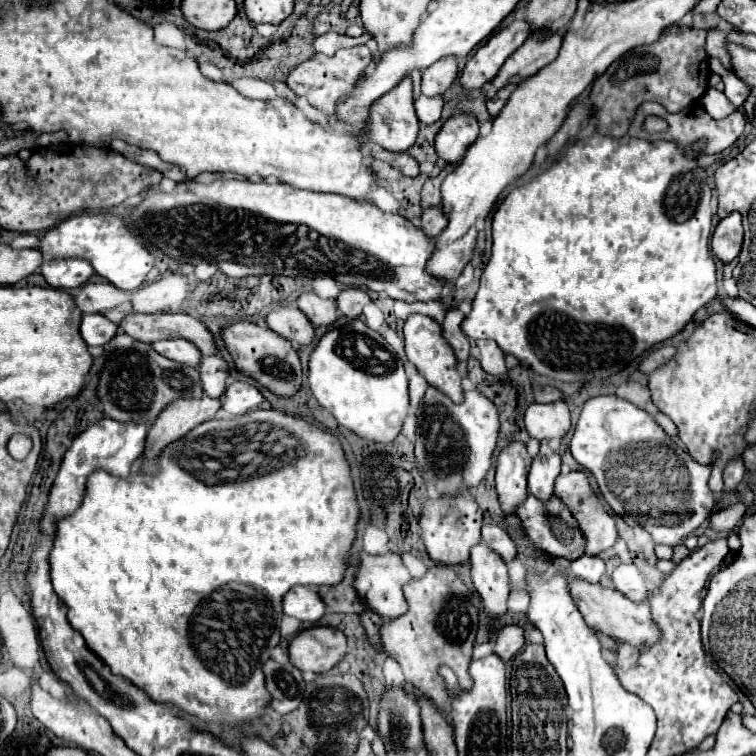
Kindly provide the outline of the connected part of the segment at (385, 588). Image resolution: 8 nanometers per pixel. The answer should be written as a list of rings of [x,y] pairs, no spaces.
[[[361,550],[359,562],[361,562],[361,568],[355,572],[355,590],[363,600],[363,604],[383,618],[399,618],[401,614],[405,614],[407,602],[401,588],[405,582],[411,580],[411,576],[405,564],[401,562],[401,556],[391,550],[385,554],[367,554],[365,550]]]

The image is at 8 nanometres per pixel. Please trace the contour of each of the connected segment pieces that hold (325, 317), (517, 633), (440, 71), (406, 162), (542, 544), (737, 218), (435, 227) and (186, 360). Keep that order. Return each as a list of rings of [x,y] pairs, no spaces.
[[[305,292],[297,298],[299,310],[313,326],[329,326],[337,320],[337,306],[333,300],[323,300],[315,292]]]
[[[505,626],[497,632],[497,638],[495,638],[495,654],[501,658],[501,660],[511,660],[519,648],[525,644],[525,636],[523,636],[523,628],[519,626]]]
[[[453,56],[441,58],[433,66],[423,70],[423,82],[421,82],[421,94],[423,96],[437,96],[443,94],[453,80],[457,78],[457,62]]]
[[[373,150],[371,154],[373,154],[373,158],[377,158],[377,160],[389,162],[393,168],[401,170],[405,176],[415,178],[415,176],[421,174],[419,162],[417,162],[413,156],[409,156],[407,152],[403,152],[403,154],[393,154],[393,152],[387,152],[387,150]]]
[[[533,494],[527,496],[527,500],[515,510],[523,532],[533,540],[533,544],[537,548],[541,548],[543,552],[547,552],[549,556],[555,558],[567,558],[567,560],[577,560],[579,556],[583,556],[585,552],[585,538],[577,526],[577,520],[573,518],[573,514],[569,512],[569,508],[557,498],[551,496],[549,500],[539,500]]]
[[[733,212],[725,216],[711,238],[711,250],[721,262],[731,262],[739,256],[743,244],[743,228],[741,228],[741,214]]]
[[[441,204],[423,210],[423,216],[421,216],[421,228],[425,228],[425,234],[429,234],[431,238],[437,236],[439,232],[443,232],[443,230],[447,228],[447,216],[445,216]]]
[[[167,338],[167,340],[157,340],[151,344],[155,352],[159,352],[165,358],[173,358],[175,362],[181,364],[189,364],[189,366],[197,366],[197,362],[201,360],[201,352],[197,350],[195,344],[191,344],[189,340],[181,340],[181,338]]]

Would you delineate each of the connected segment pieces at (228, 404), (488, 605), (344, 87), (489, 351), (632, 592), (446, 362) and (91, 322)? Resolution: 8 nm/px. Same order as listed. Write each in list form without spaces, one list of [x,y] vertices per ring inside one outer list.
[[[233,382],[221,398],[221,408],[233,416],[239,416],[239,414],[259,408],[263,400],[265,398],[257,390],[257,386],[253,386],[249,382]]]
[[[483,542],[471,548],[471,578],[475,590],[483,598],[485,612],[495,618],[507,612],[507,596],[509,596],[509,578],[507,566],[503,558],[485,546]]]
[[[353,46],[353,48],[339,48],[333,56],[325,54],[313,54],[307,62],[299,64],[287,78],[289,88],[299,94],[307,96],[309,104],[317,110],[325,112],[327,116],[335,114],[335,104],[339,98],[343,98],[357,82],[357,78],[363,74],[363,70],[373,62],[373,54],[367,46]]]
[[[479,340],[477,348],[479,348],[479,362],[481,362],[485,372],[489,372],[493,376],[507,372],[505,354],[493,340]]]
[[[621,564],[613,572],[613,584],[633,602],[645,602],[649,598],[649,590],[643,574],[635,564]]]
[[[411,314],[403,324],[405,334],[405,354],[411,364],[415,364],[417,372],[437,390],[447,394],[453,402],[463,400],[463,388],[461,388],[461,376],[455,370],[457,360],[453,358],[453,350],[449,350],[449,344],[441,338],[441,326],[423,314]]]
[[[83,314],[81,318],[81,336],[91,346],[107,344],[115,336],[117,328],[119,326],[107,320],[103,314]]]

